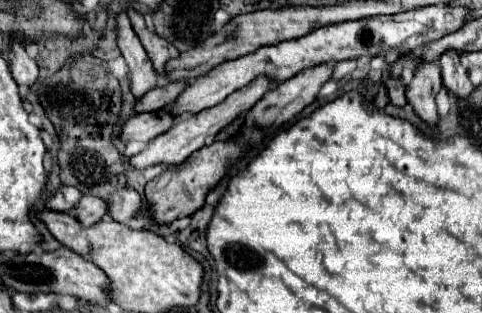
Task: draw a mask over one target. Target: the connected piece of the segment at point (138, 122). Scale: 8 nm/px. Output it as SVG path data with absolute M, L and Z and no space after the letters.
M165 111L131 115L123 123L119 139L123 143L129 143L129 141L149 141L149 139L155 139L157 135L165 133L173 125L173 121L175 119L171 115L167 115Z

